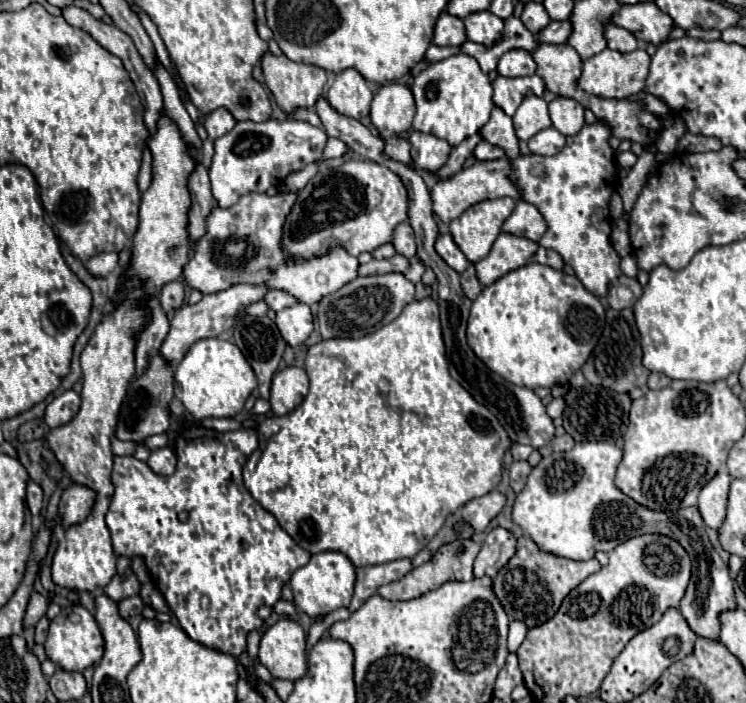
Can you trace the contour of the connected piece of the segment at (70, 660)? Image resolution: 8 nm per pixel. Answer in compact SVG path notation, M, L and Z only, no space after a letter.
M71 604L61 608L59 616L51 620L47 642L45 642L47 656L59 664L63 670L69 672L83 672L89 666L95 666L101 656L103 656L103 636L101 630L95 622L95 618L81 606L81 604Z

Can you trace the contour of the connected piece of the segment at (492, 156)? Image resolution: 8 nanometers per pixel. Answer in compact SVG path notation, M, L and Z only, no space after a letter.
M481 140L475 148L475 158L479 160L499 160L499 158L505 158L505 150L503 148L497 148L495 144L489 144L487 140Z

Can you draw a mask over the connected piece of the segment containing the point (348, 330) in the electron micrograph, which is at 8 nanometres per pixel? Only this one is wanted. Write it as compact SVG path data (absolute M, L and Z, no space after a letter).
M383 274L383 276L359 276L345 284L341 290L325 296L319 302L319 328L321 336L327 338L361 338L377 332L381 326L393 322L401 310L413 302L415 286L405 274Z

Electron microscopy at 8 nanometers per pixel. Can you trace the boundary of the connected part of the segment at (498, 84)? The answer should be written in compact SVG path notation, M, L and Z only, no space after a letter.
M533 74L533 76L523 76L523 78L507 78L507 76L497 76L493 82L493 102L495 106L499 106L507 116L513 116L515 110L519 108L521 100L525 96L533 94L535 96L543 96L545 92L545 84L543 80Z

